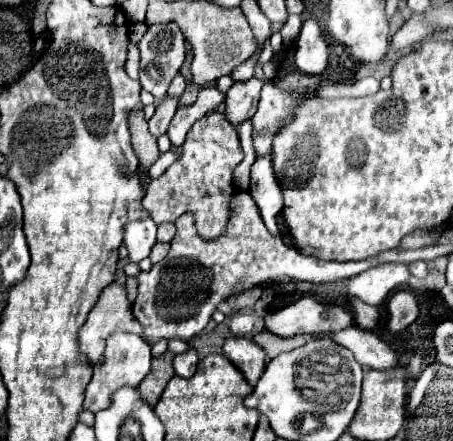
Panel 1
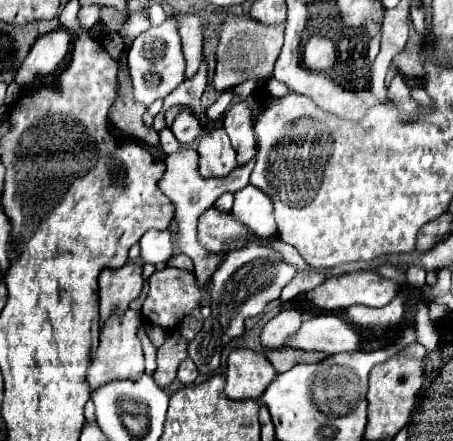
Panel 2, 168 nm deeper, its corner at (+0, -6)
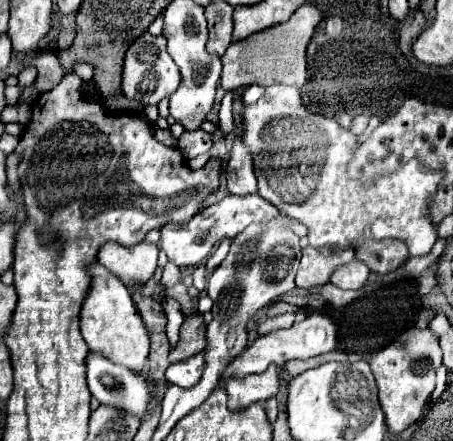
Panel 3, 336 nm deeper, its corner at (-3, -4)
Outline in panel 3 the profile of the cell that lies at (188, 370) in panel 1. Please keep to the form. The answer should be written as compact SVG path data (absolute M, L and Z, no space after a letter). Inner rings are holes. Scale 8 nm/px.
M197 354L191 360L181 360L179 364L171 364L165 370L165 378L171 384L179 384L183 388L195 386L201 374L203 374L203 354Z

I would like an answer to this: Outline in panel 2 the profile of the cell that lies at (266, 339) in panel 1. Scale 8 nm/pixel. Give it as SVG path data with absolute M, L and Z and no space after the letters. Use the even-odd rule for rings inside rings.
M266 350L266 358L272 362L272 366L276 368L276 372L284 372L290 370L292 366L300 364L300 362L320 362L324 358L328 358L328 354L324 352L302 352L302 350Z

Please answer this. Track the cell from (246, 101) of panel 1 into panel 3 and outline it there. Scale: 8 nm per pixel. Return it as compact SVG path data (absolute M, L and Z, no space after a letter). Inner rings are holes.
M241 134L233 138L233 148L225 168L225 178L227 178L227 188L231 194L243 196L243 194L257 192L257 180L253 174L253 158Z

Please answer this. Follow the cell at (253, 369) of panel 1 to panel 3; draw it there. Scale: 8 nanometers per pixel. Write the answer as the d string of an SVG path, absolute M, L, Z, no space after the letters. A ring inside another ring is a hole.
M271 364L261 374L249 374L243 378L231 376L225 384L229 394L229 408L241 410L253 402L265 402L279 392L279 382L279 368L275 364Z

